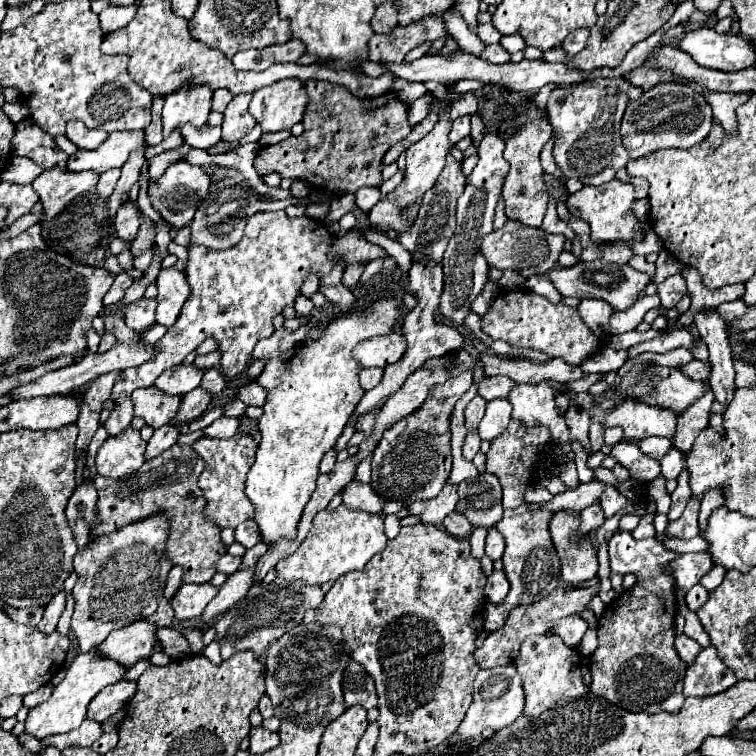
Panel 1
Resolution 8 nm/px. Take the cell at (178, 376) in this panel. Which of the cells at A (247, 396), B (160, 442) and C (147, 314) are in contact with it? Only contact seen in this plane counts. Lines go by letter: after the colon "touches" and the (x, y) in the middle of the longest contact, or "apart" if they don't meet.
A: apart
B: apart
C: apart

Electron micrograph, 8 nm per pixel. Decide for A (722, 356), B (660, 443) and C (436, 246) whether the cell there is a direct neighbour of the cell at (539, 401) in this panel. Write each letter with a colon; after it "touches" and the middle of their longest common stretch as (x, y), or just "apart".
A: apart
B: apart
C: apart

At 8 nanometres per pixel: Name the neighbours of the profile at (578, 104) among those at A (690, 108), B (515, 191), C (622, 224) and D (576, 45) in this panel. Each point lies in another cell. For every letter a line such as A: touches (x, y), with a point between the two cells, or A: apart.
A: touches (620, 125)
B: touches (551, 126)
C: touches (599, 184)
D: apart

